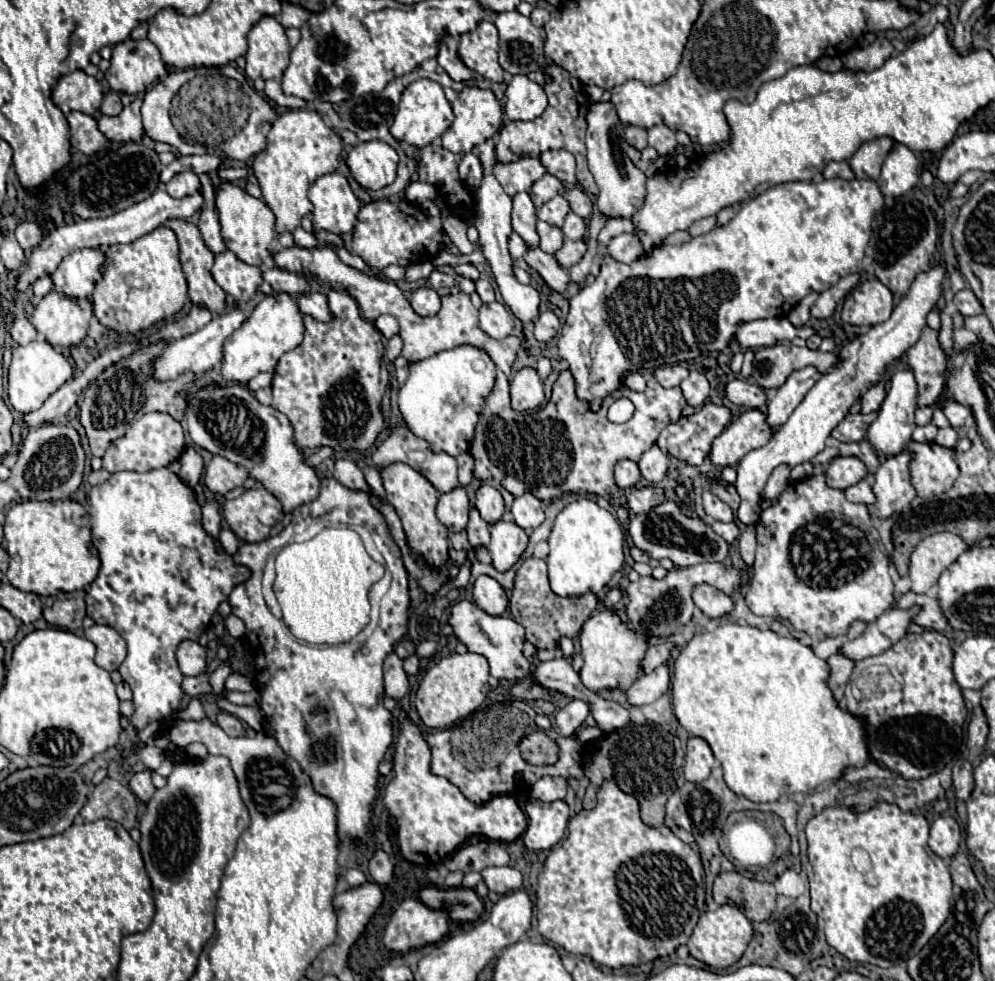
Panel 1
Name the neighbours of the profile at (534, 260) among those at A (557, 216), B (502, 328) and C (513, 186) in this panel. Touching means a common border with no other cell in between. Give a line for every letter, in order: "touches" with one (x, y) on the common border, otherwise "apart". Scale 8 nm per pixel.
A: apart
B: apart
C: apart

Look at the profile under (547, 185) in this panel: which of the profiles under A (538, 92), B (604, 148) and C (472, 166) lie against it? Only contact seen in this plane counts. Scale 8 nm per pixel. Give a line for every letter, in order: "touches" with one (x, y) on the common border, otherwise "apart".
A: apart
B: apart
C: apart

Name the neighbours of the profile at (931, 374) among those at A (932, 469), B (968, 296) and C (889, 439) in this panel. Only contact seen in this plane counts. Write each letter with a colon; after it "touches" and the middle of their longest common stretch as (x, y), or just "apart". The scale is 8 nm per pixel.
A: apart
B: apart
C: touches (915, 383)

